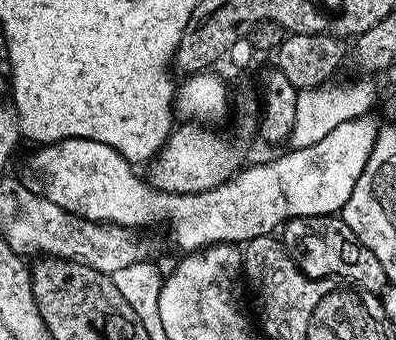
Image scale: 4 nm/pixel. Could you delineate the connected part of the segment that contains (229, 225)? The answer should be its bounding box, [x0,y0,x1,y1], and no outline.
[19,115,379,251]

